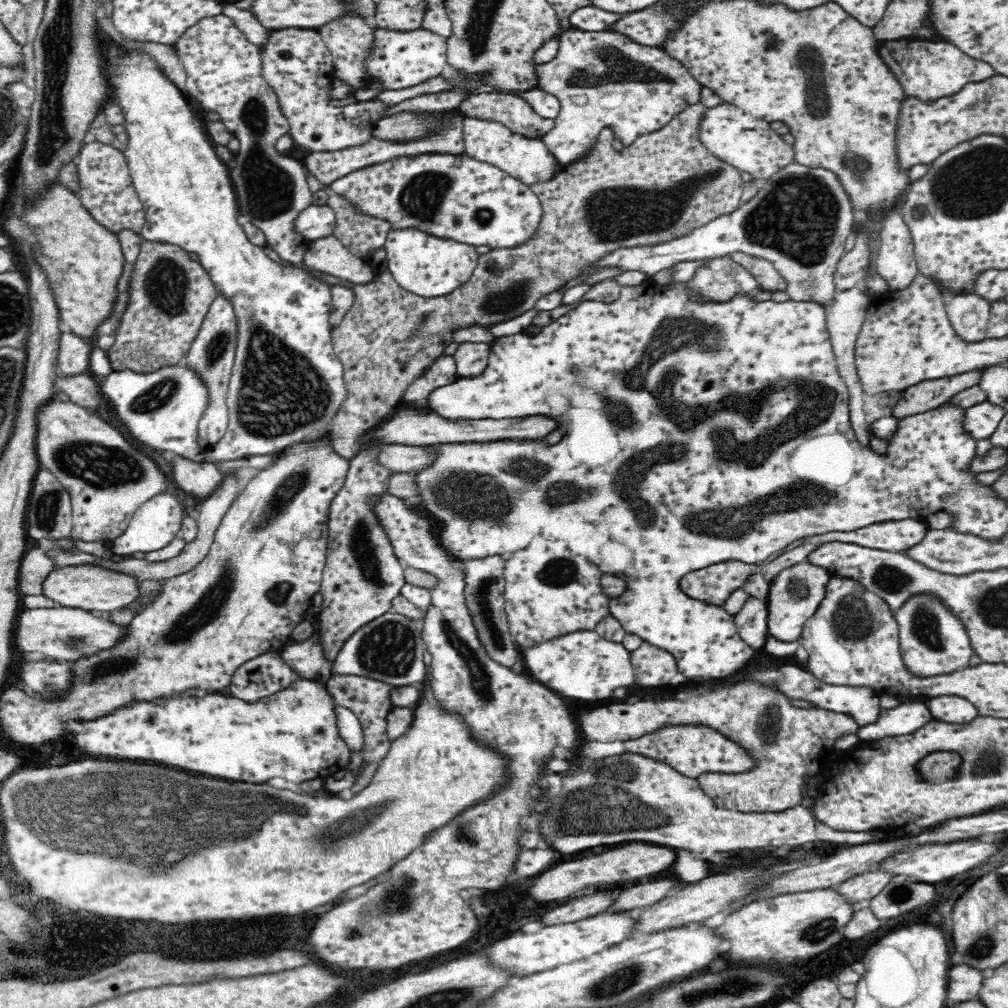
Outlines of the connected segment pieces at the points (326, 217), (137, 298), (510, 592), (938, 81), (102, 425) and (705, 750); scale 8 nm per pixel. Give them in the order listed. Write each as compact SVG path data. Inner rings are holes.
M308 206L297 218L297 231L311 241L333 236L336 228L334 211L328 206Z
M143 241L131 270L128 304L114 330L114 344L105 350L111 370L150 374L182 363L200 332L210 305L218 296L210 277L185 250L174 245Z
M546 541L536 542L526 550L519 551L505 558L503 577L504 577L504 599L505 614L511 635L514 637L518 647L529 647L546 639L559 637L575 630L594 631L596 623L609 614L608 597L602 594L599 586L600 572L588 561L582 560L564 548L560 548L558 543L548 543Z
M902 37L894 41L880 42L880 59L889 66L906 95L928 101L957 93L969 83L983 82L995 76L992 65L968 57L955 45L945 41Z
M54 396L35 410L34 450L40 468L55 476L58 484L66 490L71 500L72 530L74 541L100 542L106 545L114 542L126 531L136 509L155 494L174 489L165 469L142 451L128 443L116 427L102 420L86 407Z
M666 726L654 734L622 743L623 754L639 754L651 761L661 762L686 777L701 772L745 771L751 766L749 756L721 734L702 726Z

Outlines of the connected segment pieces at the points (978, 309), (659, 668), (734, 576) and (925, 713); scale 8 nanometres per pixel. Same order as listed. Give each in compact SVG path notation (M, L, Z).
M936 277L930 278L942 297L950 325L964 342L986 339L990 302L972 293L956 293Z
M646 640L630 651L630 665L635 682L642 686L662 686L678 674L678 662L670 651Z
M740 561L718 562L686 574L681 578L681 590L689 598L722 607L735 591L744 588L758 570L756 564Z
M925 706L892 708L892 710L881 710L878 722L874 725L860 726L857 734L860 742L882 737L901 737L920 730L932 721L935 721L935 718Z

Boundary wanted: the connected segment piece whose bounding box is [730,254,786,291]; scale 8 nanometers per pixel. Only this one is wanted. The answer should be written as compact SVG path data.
M730 254L730 257L756 279L759 290L782 291L786 287L786 283L767 260L754 258L747 254Z

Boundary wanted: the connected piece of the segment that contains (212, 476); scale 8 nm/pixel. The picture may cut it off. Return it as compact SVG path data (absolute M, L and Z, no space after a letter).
M175 456L168 469L172 470L180 489L199 499L210 498L225 478L218 465L203 461L192 462Z

